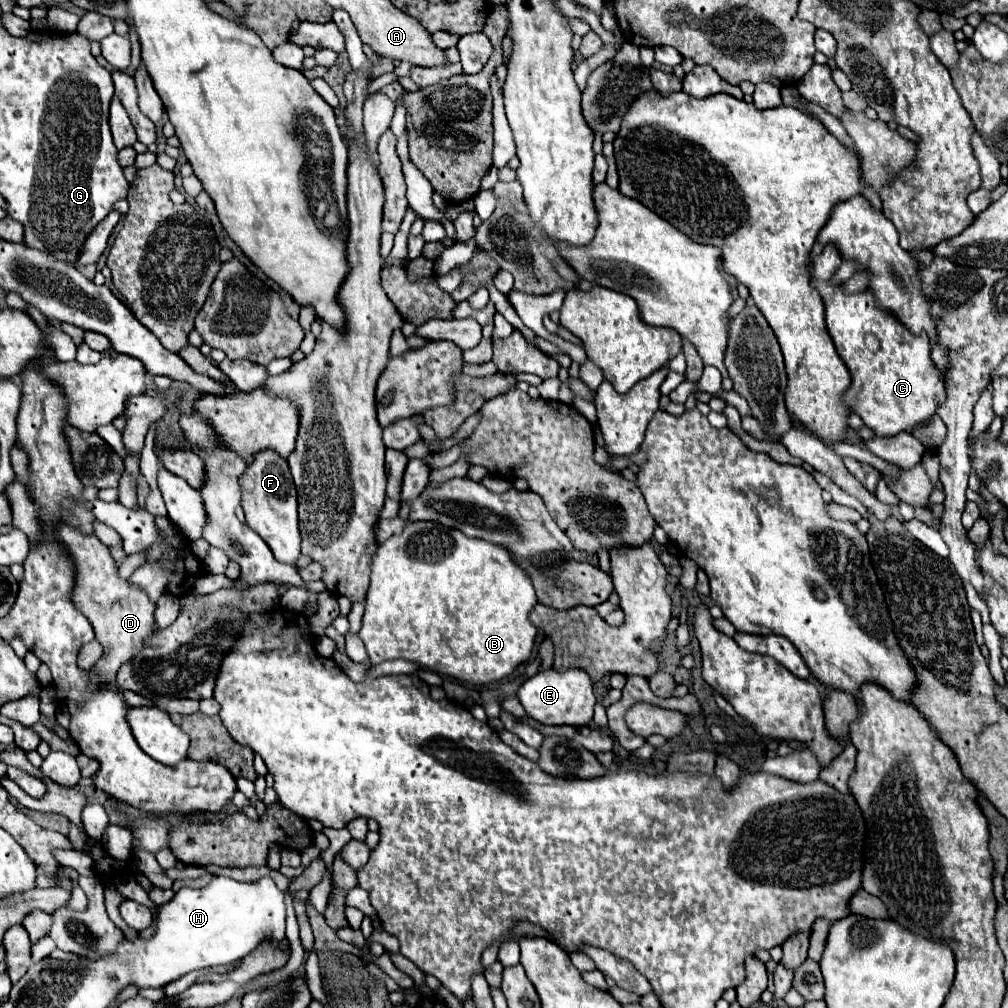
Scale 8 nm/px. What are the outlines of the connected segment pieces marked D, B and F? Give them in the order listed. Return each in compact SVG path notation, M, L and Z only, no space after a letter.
M61 526L57 538L71 552L77 566L73 602L89 618L95 630L95 638L105 648L103 656L93 666L93 670L97 672L97 680L115 680L121 664L133 660L133 656L145 648L145 640L161 630L155 622L157 604L151 602L145 590L119 576L109 548L97 536L85 536L71 526Z
M417 520L417 522L409 522L403 528L401 534L391 536L387 542L383 542L377 548L377 554L375 554L373 564L371 564L371 584L369 584L369 590L367 590L367 604L365 604L365 614L363 614L363 624L361 624L361 630L359 630L359 638L363 640L365 648L367 648L371 664L403 658L403 660L415 662L423 668L429 668L431 672L453 676L453 678L463 680L463 682L491 684L491 682L507 678L521 662L529 660L533 644L535 644L535 636L537 636L537 628L529 620L529 612L535 604L537 604L537 598L535 598L535 588L529 580L529 574L513 562L513 558L509 556L509 552L505 548L501 548L497 544L489 544L487 540L469 538L469 536L461 534L461 530L457 530L457 528L449 528L449 526L443 526L443 524L437 524L437 522Z
M261 452L255 462L245 470L239 480L243 490L243 510L249 528L253 528L271 548L273 556L283 564L297 564L301 558L301 532L297 514L297 490L287 466L287 460L277 456L277 452Z

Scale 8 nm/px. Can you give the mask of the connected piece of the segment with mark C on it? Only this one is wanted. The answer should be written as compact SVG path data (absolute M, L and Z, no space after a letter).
M811 280L811 286L823 298L829 336L853 378L845 402L861 416L865 426L877 436L895 436L931 418L937 406L945 402L945 386L931 360L929 336L909 332L893 312L877 306L869 290L845 294L845 286L833 280Z

